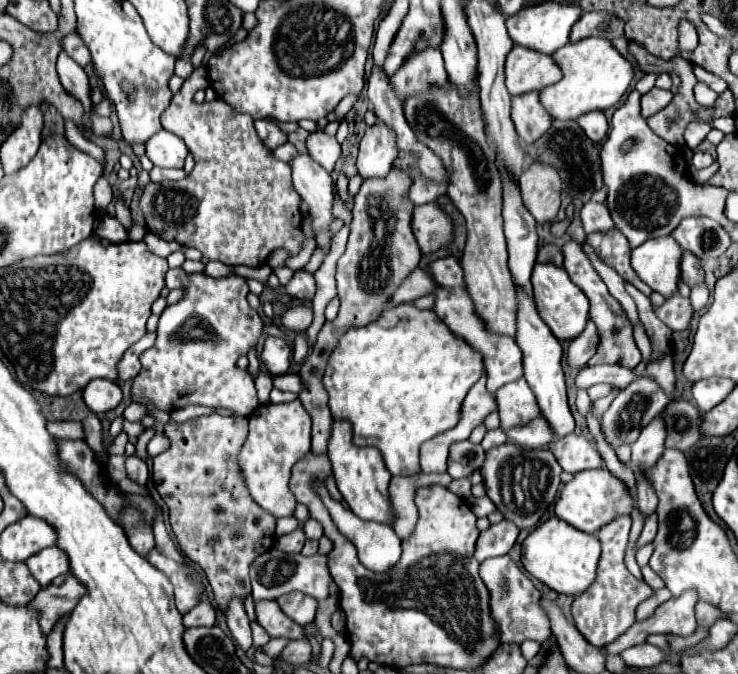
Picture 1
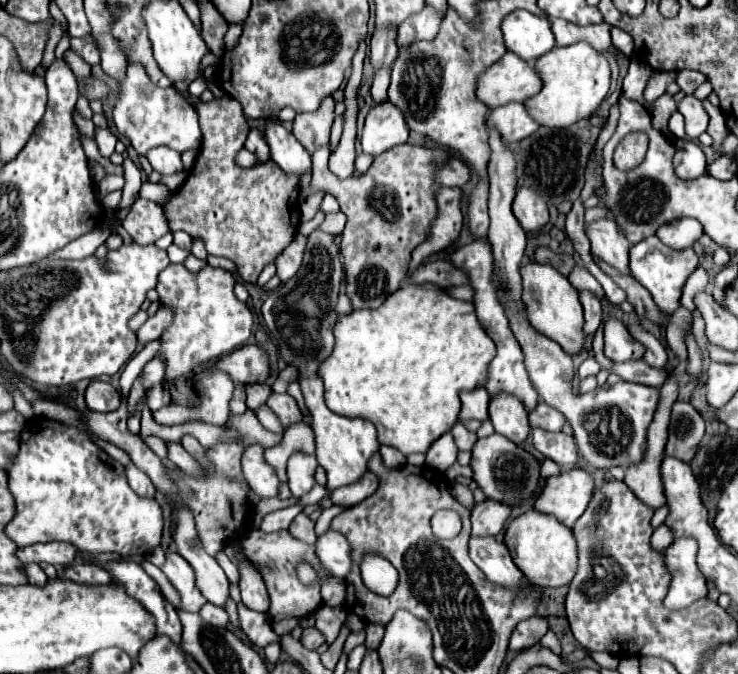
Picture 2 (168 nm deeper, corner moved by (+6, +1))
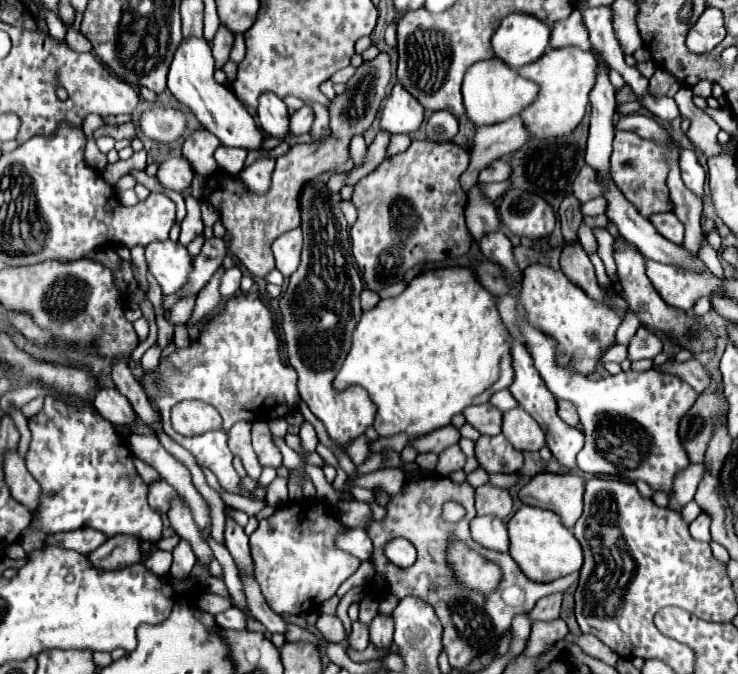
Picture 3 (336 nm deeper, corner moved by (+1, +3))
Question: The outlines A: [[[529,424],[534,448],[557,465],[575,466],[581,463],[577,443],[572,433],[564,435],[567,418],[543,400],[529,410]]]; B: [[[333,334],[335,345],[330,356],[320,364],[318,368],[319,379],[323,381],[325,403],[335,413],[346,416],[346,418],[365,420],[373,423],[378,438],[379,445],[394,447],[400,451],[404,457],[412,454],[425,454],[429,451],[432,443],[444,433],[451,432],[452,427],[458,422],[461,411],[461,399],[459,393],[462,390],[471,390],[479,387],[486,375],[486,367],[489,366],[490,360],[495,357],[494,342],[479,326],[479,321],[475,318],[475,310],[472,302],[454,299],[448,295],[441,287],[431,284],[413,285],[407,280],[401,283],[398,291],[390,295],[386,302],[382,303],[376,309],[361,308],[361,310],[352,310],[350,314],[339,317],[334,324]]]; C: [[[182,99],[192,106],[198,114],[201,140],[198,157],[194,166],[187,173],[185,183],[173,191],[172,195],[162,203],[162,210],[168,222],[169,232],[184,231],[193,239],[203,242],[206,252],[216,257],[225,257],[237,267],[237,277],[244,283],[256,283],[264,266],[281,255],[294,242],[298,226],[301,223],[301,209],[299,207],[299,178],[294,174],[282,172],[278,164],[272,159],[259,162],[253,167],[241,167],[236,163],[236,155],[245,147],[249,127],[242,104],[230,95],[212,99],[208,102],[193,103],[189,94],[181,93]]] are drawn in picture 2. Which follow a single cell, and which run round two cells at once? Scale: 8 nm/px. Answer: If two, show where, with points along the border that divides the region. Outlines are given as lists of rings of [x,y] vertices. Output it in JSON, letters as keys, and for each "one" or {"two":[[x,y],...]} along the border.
{"A":{"two":[[532,429],[539,427],[548,431],[563,431]]},"B":"one","C":"one"}

